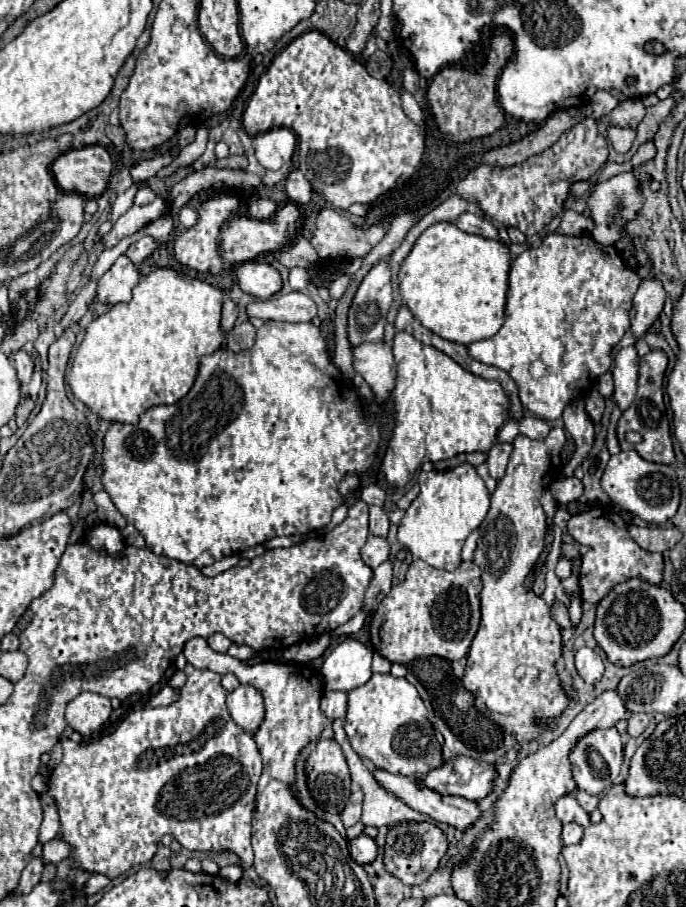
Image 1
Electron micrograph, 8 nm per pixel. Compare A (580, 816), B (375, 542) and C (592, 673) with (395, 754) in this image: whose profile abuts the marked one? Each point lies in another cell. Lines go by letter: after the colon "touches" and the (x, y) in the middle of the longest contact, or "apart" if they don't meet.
A: apart
B: apart
C: apart

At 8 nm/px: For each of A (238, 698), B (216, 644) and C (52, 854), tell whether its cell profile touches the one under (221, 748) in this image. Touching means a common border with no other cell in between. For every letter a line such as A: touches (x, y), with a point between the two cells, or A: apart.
A: touches (234, 719)
B: apart
C: touches (68, 844)

